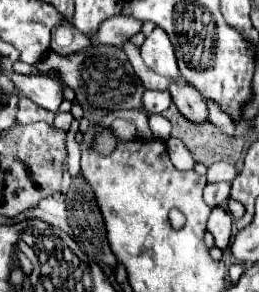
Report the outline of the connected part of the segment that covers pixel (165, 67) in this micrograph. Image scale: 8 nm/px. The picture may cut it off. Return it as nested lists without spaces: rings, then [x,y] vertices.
[[[155,27],[151,35],[147,35],[145,43],[141,45],[141,57],[155,73],[163,77],[179,77],[175,51],[171,49],[171,41],[163,29]]]

